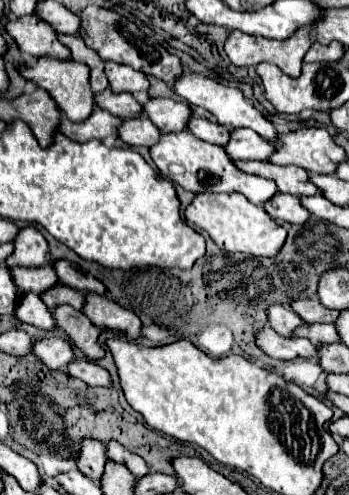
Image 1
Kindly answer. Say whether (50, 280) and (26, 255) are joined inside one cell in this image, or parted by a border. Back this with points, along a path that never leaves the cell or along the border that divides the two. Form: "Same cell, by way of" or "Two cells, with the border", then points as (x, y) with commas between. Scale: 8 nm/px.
Two cells, with the border (8, 267), (23, 266), (24, 268), (37, 268), (38, 266), (43, 266), (47, 261), (50, 260)

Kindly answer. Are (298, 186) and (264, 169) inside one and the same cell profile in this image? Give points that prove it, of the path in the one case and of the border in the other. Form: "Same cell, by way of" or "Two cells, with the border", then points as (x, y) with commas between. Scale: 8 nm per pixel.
Same cell, by way of (281, 176)

